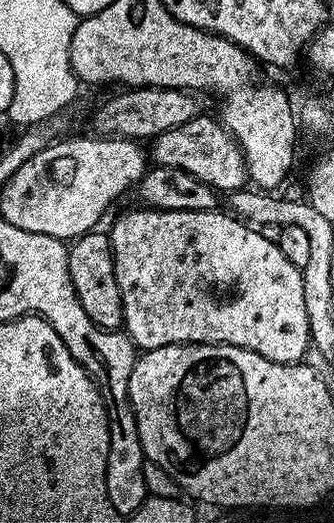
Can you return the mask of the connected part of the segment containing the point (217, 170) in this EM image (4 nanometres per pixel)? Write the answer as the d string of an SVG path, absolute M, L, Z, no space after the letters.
M198 115L191 118L187 123L183 123L183 127L171 127L171 131L163 131L163 135L159 135L158 137L152 138L151 146L153 145L153 153L151 149L151 157L157 165L166 165L167 167L171 167L172 169L182 169L185 173L190 173L191 175L195 175L195 179L199 179L203 183L207 183L208 185L213 186L214 189L220 191L222 194L228 195L237 189L244 189L247 185L247 174L245 171L245 157L241 154L241 148L237 146L237 141L233 138L232 133L229 132L228 129L225 128L224 125L221 124L220 120L216 116L213 117L205 117L206 115Z

